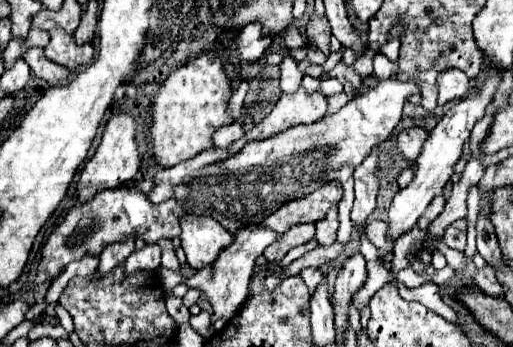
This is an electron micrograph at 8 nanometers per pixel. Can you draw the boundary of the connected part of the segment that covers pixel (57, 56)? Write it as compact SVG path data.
M54 27L54 29L50 31L50 43L48 43L48 47L44 49L44 55L46 55L50 61L54 61L54 63L66 67L68 71L76 71L78 67L88 65L88 63L92 61L94 49L92 49L90 43L86 43L84 47L78 47L78 45L74 43L74 37L72 37L72 35L68 35L68 33L66 33L64 29L60 29L60 27Z

